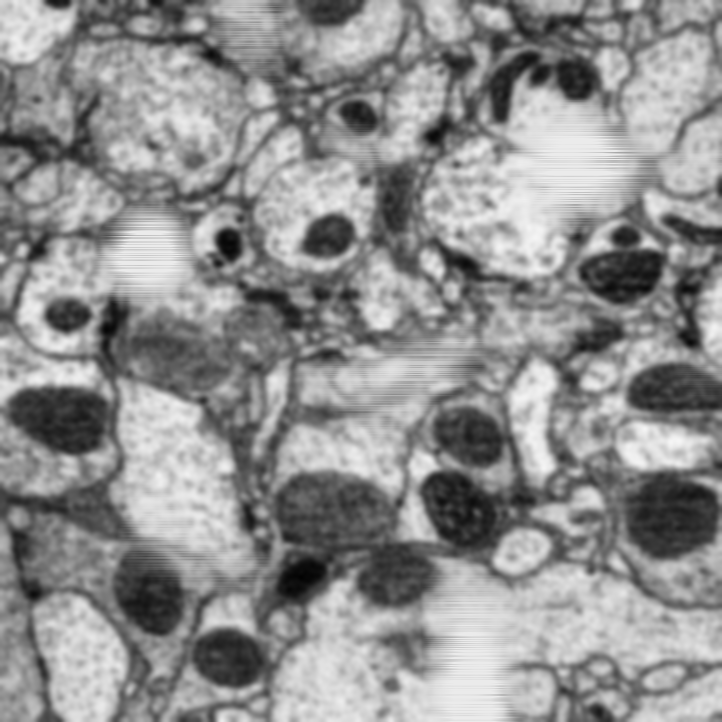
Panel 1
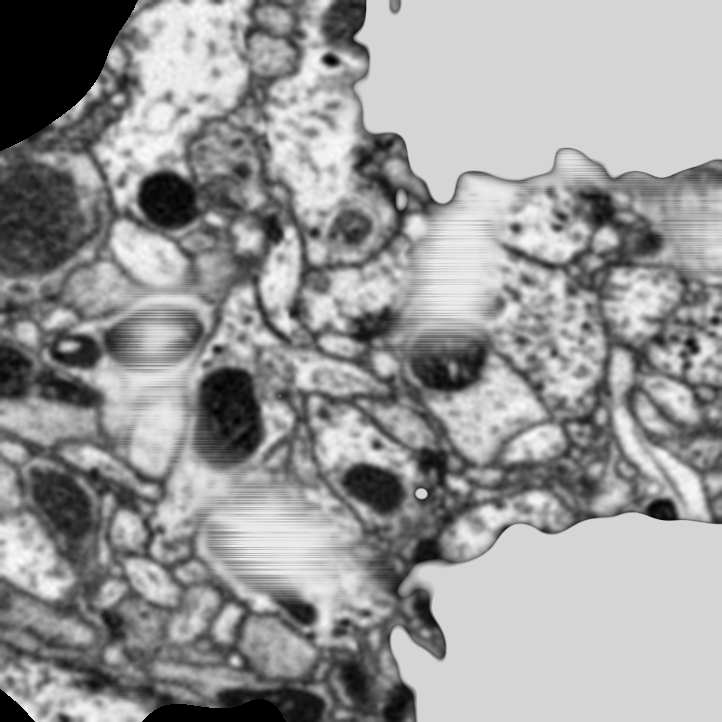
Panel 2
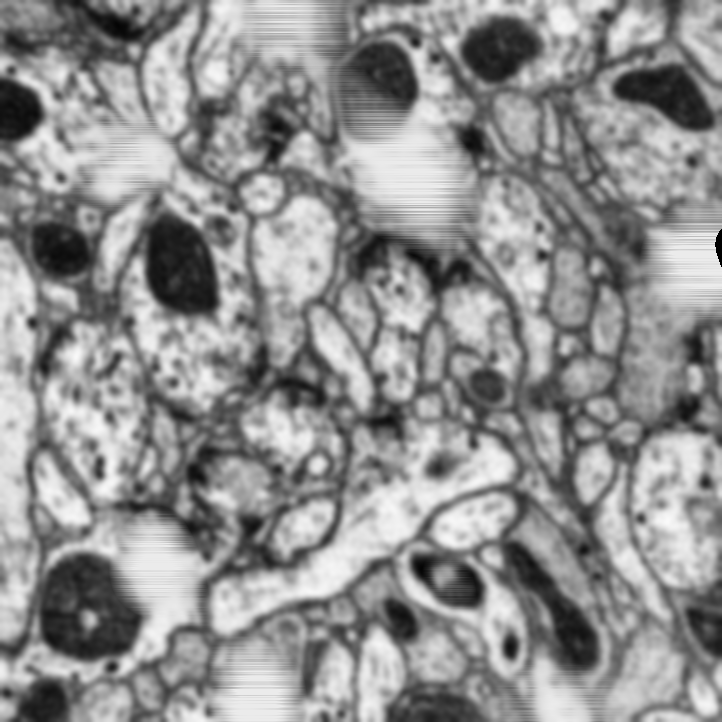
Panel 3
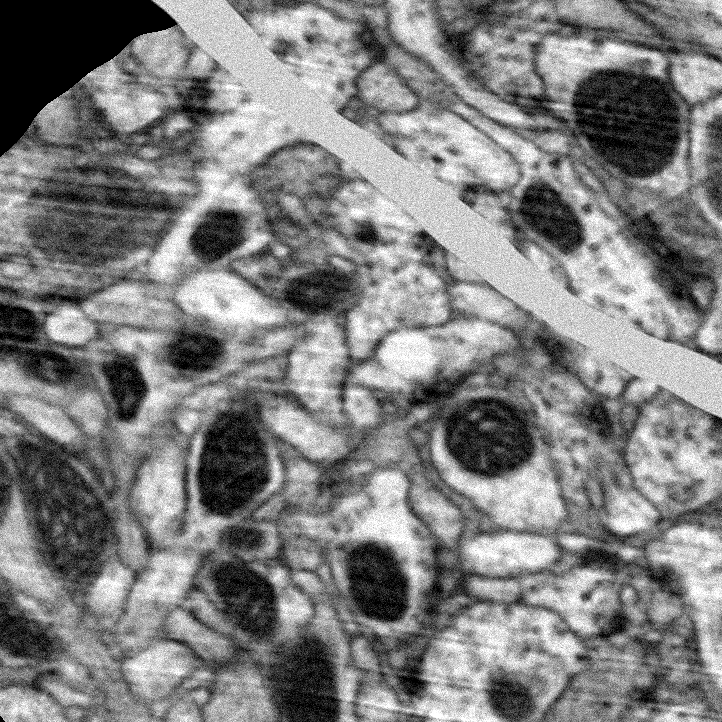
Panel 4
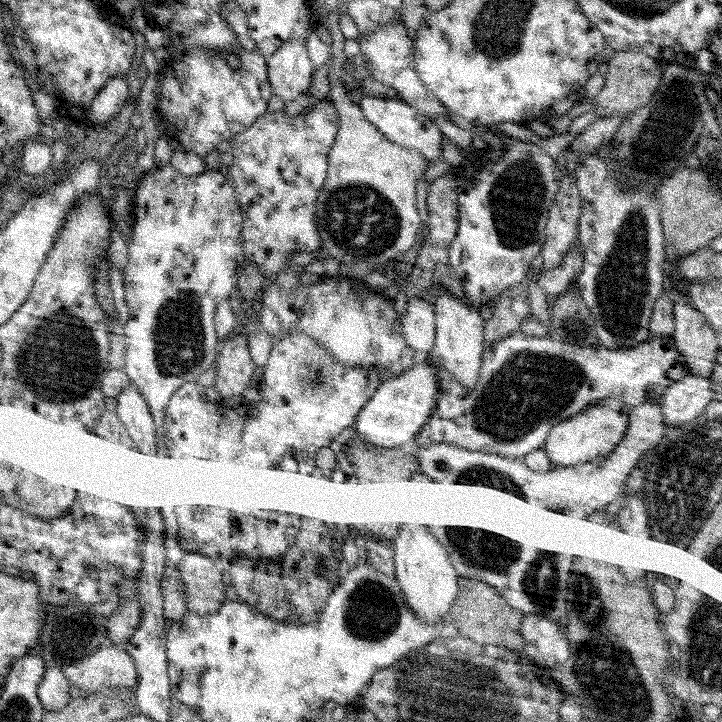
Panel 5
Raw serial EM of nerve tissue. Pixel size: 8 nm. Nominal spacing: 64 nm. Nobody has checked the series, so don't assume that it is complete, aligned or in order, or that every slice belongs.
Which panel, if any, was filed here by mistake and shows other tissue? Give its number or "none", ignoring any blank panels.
1

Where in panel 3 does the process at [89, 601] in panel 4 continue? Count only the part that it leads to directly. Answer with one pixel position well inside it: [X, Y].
[592, 472]

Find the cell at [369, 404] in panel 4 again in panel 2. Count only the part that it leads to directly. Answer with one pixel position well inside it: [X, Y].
[348, 347]

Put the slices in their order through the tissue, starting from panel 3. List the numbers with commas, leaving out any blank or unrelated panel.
3, 2, 5, 4

